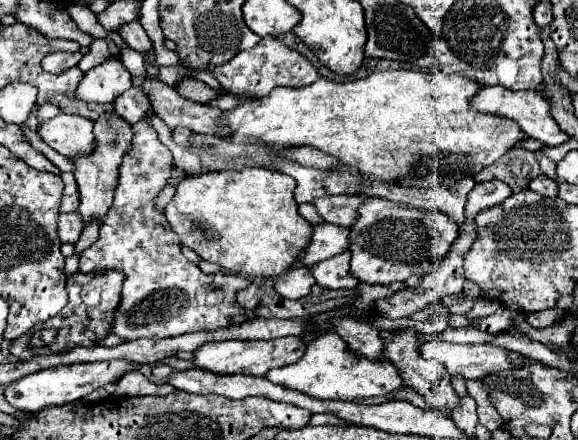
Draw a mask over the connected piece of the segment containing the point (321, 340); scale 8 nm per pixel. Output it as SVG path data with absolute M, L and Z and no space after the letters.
M329 333L329 337L317 337L317 341L311 341L307 345L303 357L297 363L271 369L265 379L323 401L355 401L383 397L403 387L403 381L397 375L397 369L393 369L393 363L385 361L385 365L377 365L375 361L365 361L363 357L357 357L345 345L345 341L337 337L337 333Z

